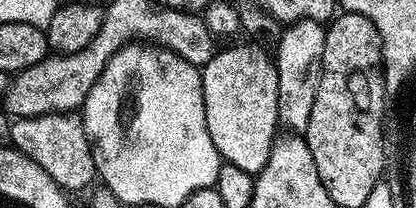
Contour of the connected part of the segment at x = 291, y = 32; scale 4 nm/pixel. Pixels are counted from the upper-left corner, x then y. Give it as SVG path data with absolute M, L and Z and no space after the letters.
M303 18L292 22L282 31L277 45L273 50L275 67L277 68L277 108L280 123L288 131L306 131L309 115L313 113L313 100L319 87L319 72L323 65L325 52L325 36L327 31L324 23Z

